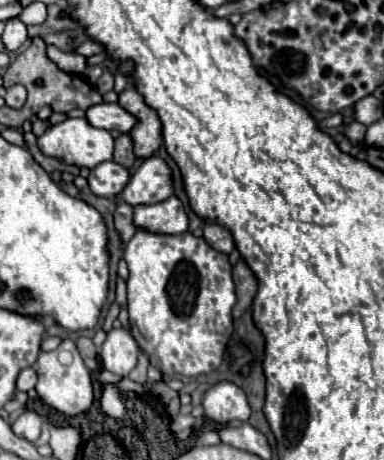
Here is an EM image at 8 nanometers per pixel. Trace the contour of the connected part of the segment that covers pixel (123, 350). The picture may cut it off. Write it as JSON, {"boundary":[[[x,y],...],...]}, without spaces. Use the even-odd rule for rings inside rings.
{"boundary":[[[113,328],[107,334],[107,340],[101,346],[99,356],[101,356],[101,364],[105,370],[117,376],[127,376],[137,366],[139,348],[137,348],[135,338],[127,330]]]}

